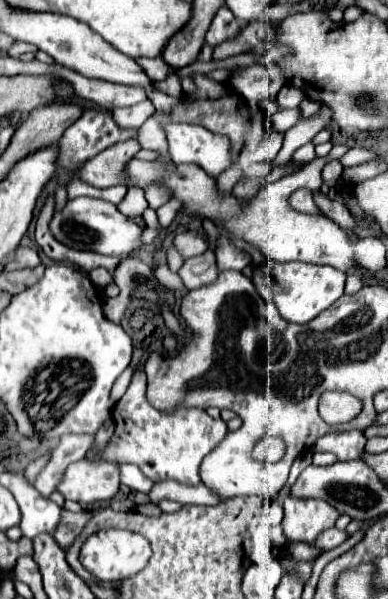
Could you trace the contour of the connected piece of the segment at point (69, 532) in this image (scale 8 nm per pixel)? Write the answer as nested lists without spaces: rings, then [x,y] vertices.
[[[62,507],[62,519],[60,519],[60,523],[58,523],[56,531],[54,531],[56,543],[58,543],[62,549],[66,549],[66,547],[70,545],[70,541],[74,541],[76,535],[82,531],[84,523],[88,523],[90,515],[92,515],[90,511],[70,513],[70,511],[66,511],[66,509]]]

